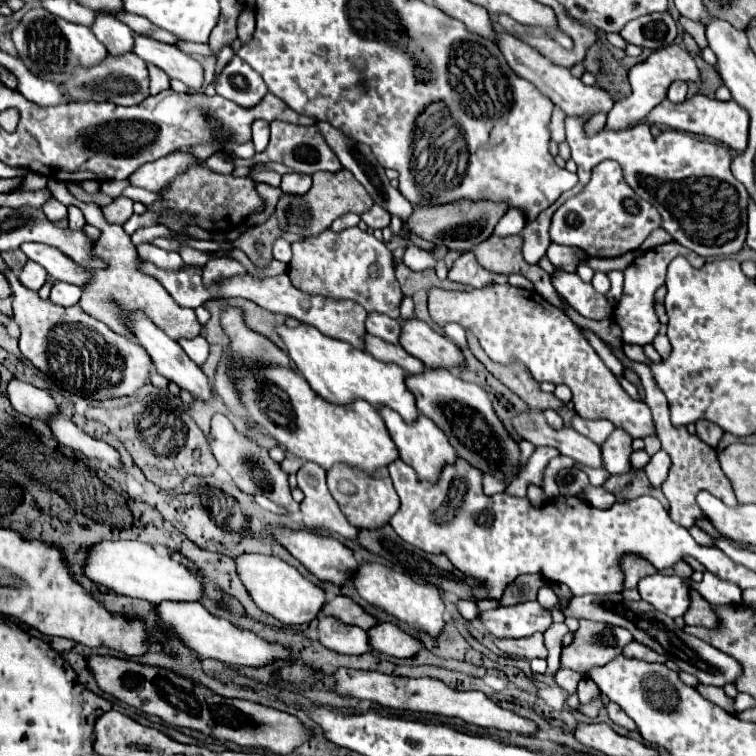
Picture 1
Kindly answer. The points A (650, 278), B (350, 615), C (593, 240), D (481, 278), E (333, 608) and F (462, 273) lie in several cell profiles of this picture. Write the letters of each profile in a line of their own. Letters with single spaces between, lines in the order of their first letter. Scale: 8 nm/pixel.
A
B E
C
D F

